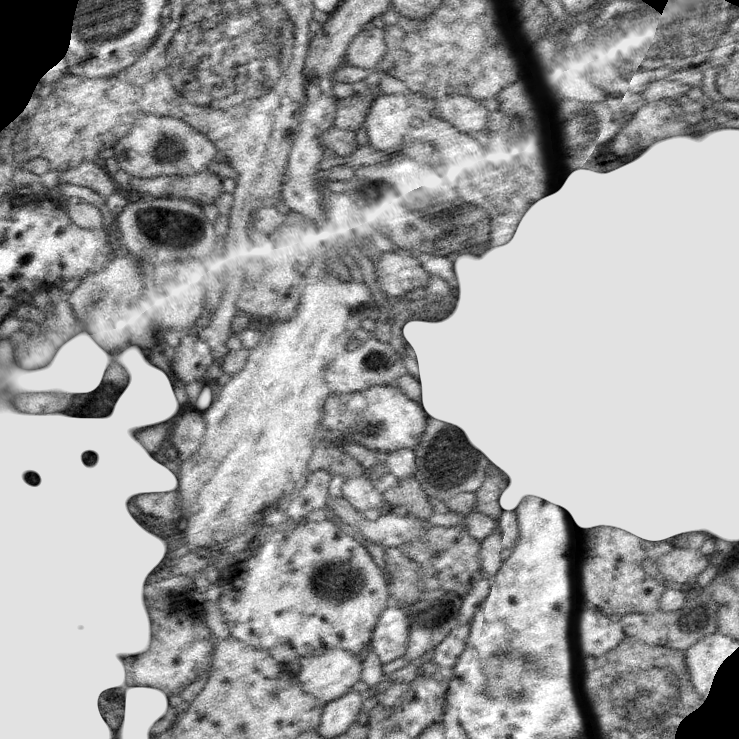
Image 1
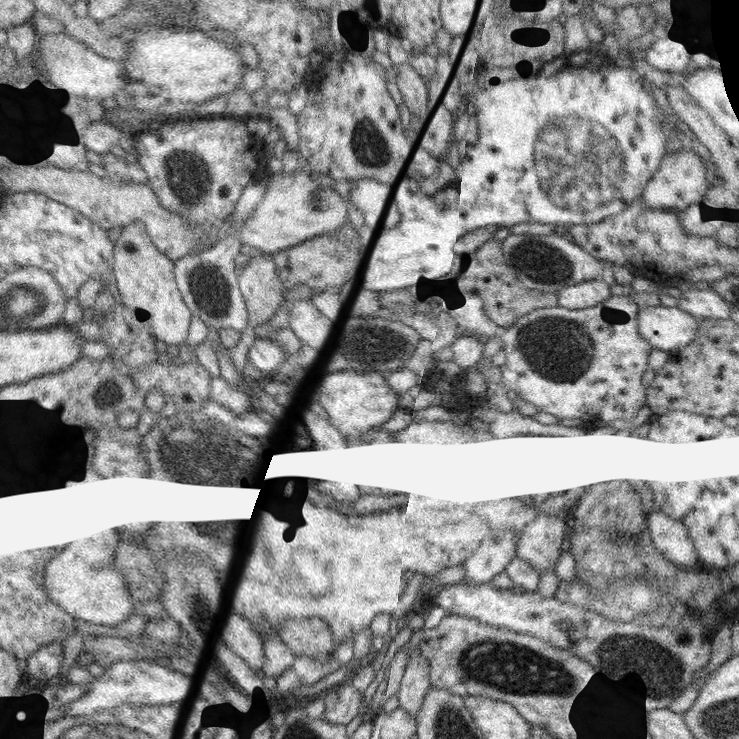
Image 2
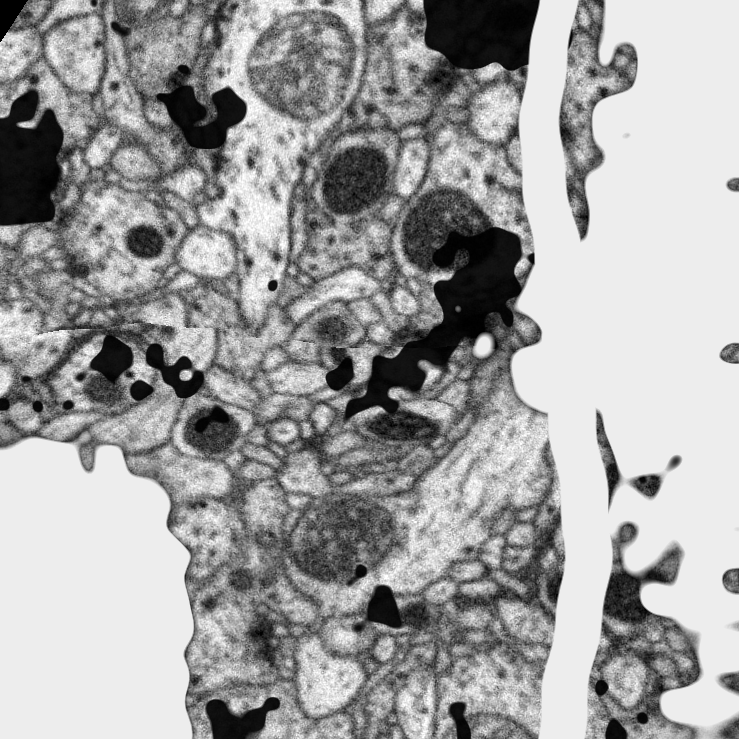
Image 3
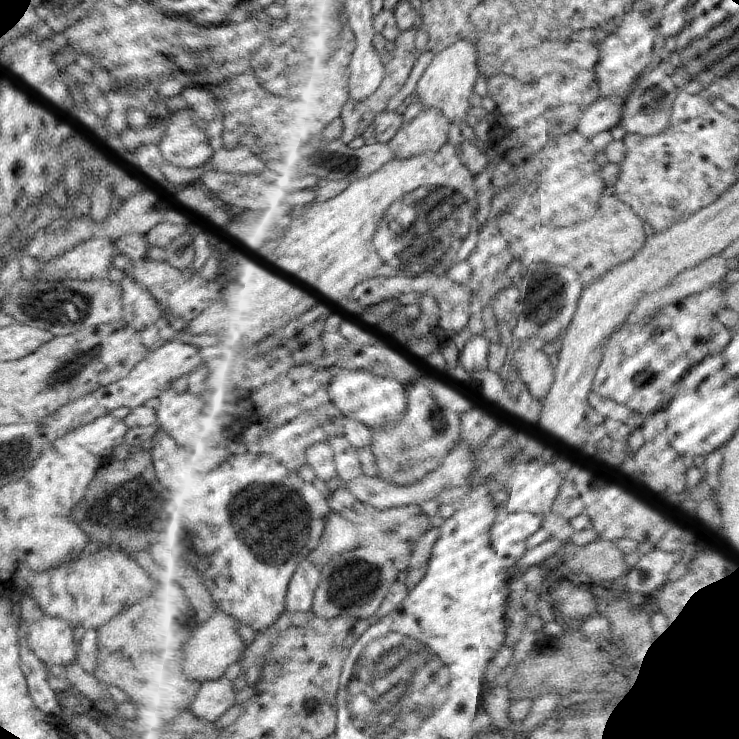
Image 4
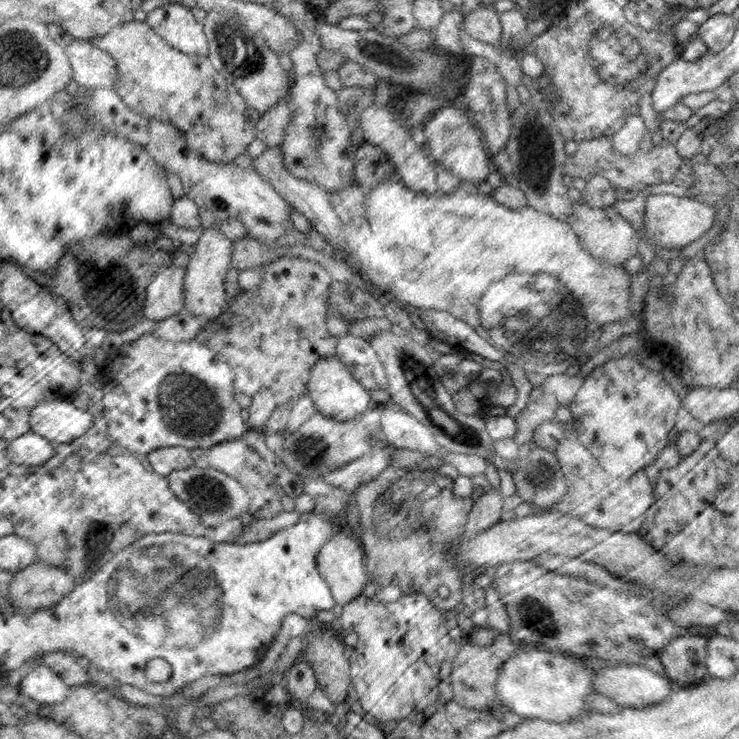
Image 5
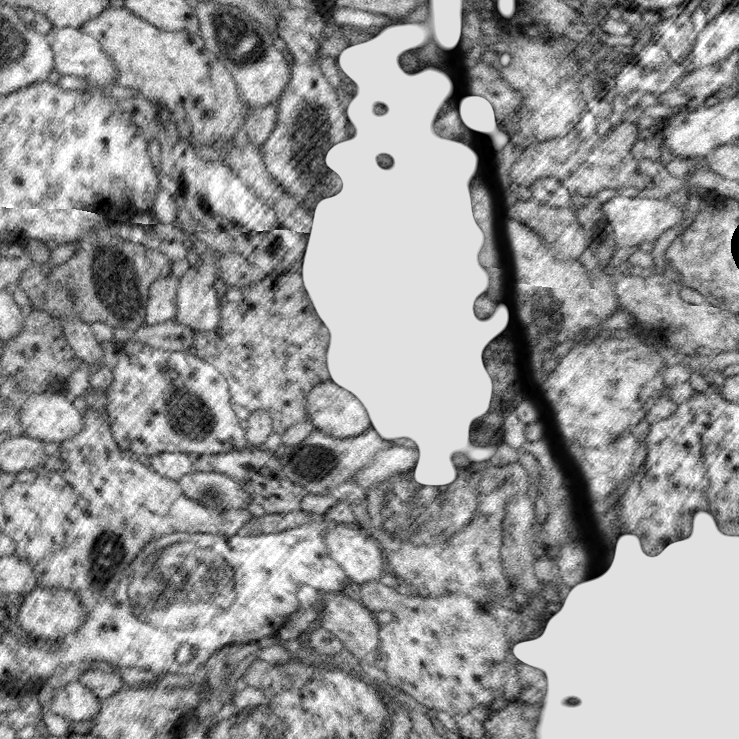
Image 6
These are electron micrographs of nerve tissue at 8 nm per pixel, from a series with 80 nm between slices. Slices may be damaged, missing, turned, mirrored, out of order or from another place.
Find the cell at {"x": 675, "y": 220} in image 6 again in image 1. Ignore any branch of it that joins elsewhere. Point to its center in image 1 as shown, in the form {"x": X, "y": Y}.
{"x": 394, "y": 120}

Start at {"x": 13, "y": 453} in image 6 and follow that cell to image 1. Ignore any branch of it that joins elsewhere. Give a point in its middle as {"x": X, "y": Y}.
{"x": 337, "y": 715}

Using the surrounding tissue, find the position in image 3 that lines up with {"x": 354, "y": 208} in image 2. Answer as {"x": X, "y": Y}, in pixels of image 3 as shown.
{"x": 185, "y": 280}

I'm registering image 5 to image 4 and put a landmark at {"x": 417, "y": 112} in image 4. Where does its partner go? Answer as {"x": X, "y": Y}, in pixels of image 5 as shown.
{"x": 624, "y": 217}

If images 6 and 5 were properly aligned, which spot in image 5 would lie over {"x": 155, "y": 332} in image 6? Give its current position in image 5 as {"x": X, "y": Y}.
{"x": 154, "y": 332}

